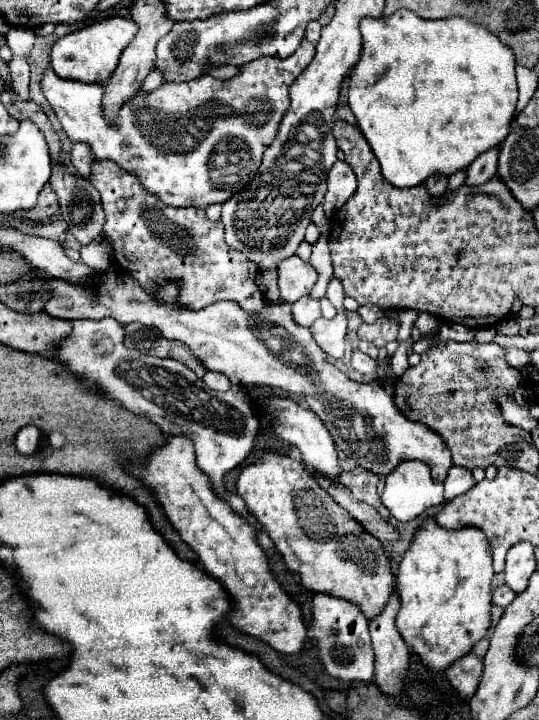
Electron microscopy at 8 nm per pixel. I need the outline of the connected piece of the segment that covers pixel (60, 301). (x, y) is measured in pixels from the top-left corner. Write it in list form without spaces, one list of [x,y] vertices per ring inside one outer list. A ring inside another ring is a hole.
[[[115,270],[103,272],[103,274],[99,276],[99,282],[95,282],[95,284],[73,284],[73,282],[69,282],[69,280],[63,280],[63,278],[43,278],[43,282],[45,282],[45,288],[47,288],[47,292],[49,292],[49,300],[45,302],[45,312],[47,312],[49,316],[65,318],[65,320],[77,320],[77,318],[93,318],[93,320],[101,320],[101,318],[109,316],[109,318],[115,318],[115,320],[121,322],[121,324],[139,322],[139,324],[143,324],[143,326],[157,328],[157,330],[159,330],[165,338],[169,338],[169,340],[179,340],[179,342],[187,344],[187,346],[193,350],[193,354],[205,364],[207,370],[223,372],[233,384],[259,384],[259,386],[269,386],[269,388],[275,388],[275,390],[283,390],[283,392],[295,394],[295,396],[299,396],[299,398],[305,398],[305,400],[307,400],[307,406],[323,420],[323,424],[325,424],[327,430],[331,432],[331,436],[333,436],[337,448],[339,448],[345,456],[351,456],[353,460],[357,460],[357,464],[361,464],[363,468],[367,468],[367,470],[371,470],[371,472],[375,472],[375,474],[379,474],[379,476],[385,476],[385,472],[391,472],[391,470],[393,470],[399,462],[403,462],[403,460],[421,460],[421,462],[425,462],[425,464],[431,466],[431,476],[433,476],[433,480],[443,482],[445,476],[447,476],[447,470],[449,470],[451,464],[453,464],[453,462],[451,462],[451,452],[447,452],[447,446],[443,444],[443,440],[439,440],[439,436],[437,436],[435,432],[431,432],[431,428],[427,428],[425,424],[417,424],[417,422],[407,420],[407,416],[403,416],[403,414],[399,412],[399,408],[395,406],[393,396],[389,396],[389,394],[383,390],[383,386],[381,386],[379,382],[371,382],[371,384],[353,382],[353,380],[349,380],[339,368],[335,368],[335,366],[327,360],[327,354],[325,354],[325,352],[319,348],[319,344],[313,340],[311,330],[299,326],[299,324],[293,320],[293,316],[291,316],[291,304],[289,304],[289,302],[267,302],[259,312],[245,312],[245,310],[243,310],[237,302],[233,302],[233,300],[219,300],[219,302],[209,304],[207,308],[191,310],[191,308],[187,308],[187,306],[177,304],[179,290],[181,290],[179,284],[177,284],[177,280],[167,280],[167,282],[163,282],[163,284],[159,284],[159,288],[155,288],[155,294],[149,294],[149,292],[147,292],[147,290],[145,290],[145,288],[143,288],[129,272],[115,272]]]

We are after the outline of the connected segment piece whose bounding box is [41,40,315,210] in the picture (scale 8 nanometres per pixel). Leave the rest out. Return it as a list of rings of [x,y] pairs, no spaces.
[[[303,40],[289,58],[261,56],[239,66],[239,72],[229,80],[215,80],[213,76],[199,76],[187,82],[165,82],[153,92],[139,90],[135,98],[121,106],[115,120],[107,120],[101,98],[103,84],[85,84],[77,80],[63,80],[55,76],[51,66],[43,72],[43,92],[53,106],[63,130],[73,142],[87,142],[97,160],[111,160],[125,172],[135,176],[139,184],[155,194],[167,206],[195,206],[207,208],[211,204],[223,204],[235,196],[235,176],[255,176],[265,148],[275,140],[281,118],[289,110],[289,86],[313,60],[315,46]]]

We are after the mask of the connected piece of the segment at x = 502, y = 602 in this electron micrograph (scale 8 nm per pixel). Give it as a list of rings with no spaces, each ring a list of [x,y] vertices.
[[[499,586],[495,592],[493,592],[493,602],[497,604],[497,606],[501,606],[501,608],[507,608],[513,600],[515,600],[515,592],[511,590],[511,588],[507,588],[507,586]]]

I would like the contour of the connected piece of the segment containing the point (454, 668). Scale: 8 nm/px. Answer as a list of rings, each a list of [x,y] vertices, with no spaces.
[[[465,654],[445,670],[445,676],[463,698],[469,698],[473,696],[481,680],[481,672],[483,672],[483,660],[479,660],[475,654]]]

